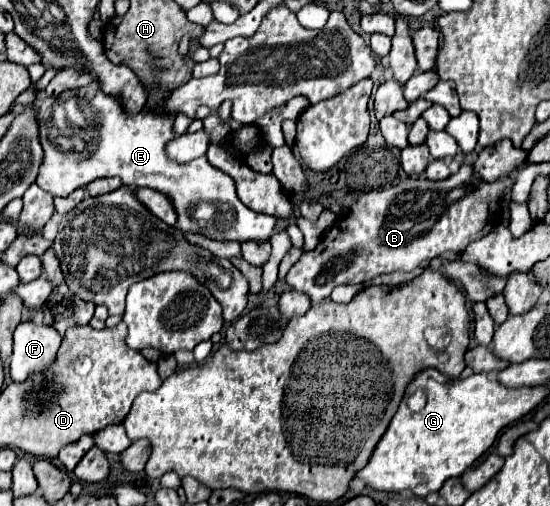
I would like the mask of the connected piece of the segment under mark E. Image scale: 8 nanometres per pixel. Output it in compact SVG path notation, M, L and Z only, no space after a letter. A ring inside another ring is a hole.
M90 83L86 87L66 91L58 99L52 101L68 101L76 99L80 107L86 111L86 121L88 125L84 127L72 127L74 131L66 135L52 135L50 137L50 127L44 127L44 119L48 119L48 99L46 101L36 101L34 107L38 111L38 125L40 125L40 143L44 149L44 159L40 165L40 173L36 183L52 193L54 197L60 195L70 195L74 189L84 187L100 177L120 177L124 185L132 187L150 187L160 193L166 193L172 197L178 213L178 229L186 233L202 233L210 239L216 241L268 241L270 235L276 229L278 219L272 215L256 213L248 209L238 193L236 193L236 181L212 167L206 157L190 161L186 165L178 165L168 159L164 153L164 145L176 137L172 131L174 117L172 115L162 115L150 109L144 109L136 117L124 117L120 113L120 101L116 97L108 97L106 93L100 93L100 87L96 83ZM66 141L82 141L82 151L78 149L68 149L66 151Z

